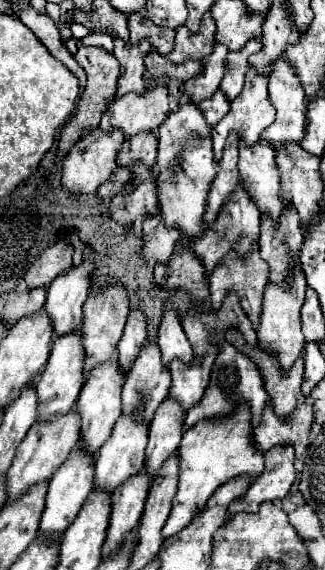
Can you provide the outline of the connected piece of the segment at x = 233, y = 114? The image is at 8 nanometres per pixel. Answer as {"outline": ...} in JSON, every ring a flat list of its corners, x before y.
{"outline":[[253,68,245,74,245,86,243,92,231,102,229,114,215,126,211,128,211,138,213,138,213,152,215,152,215,162,221,160,221,152,225,146,225,140,231,132,235,132,247,146,253,146,259,140,259,132,263,132,269,124,275,120,275,108,269,102,269,92,267,92,267,78,259,76]]}

